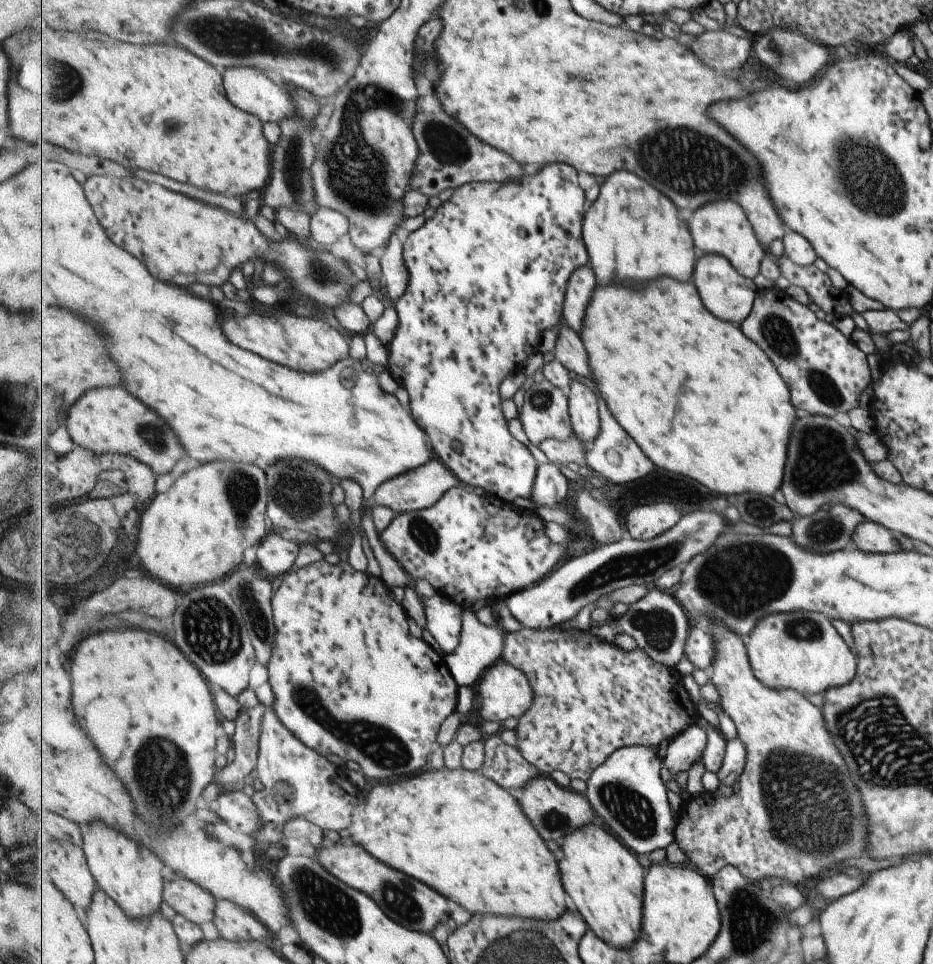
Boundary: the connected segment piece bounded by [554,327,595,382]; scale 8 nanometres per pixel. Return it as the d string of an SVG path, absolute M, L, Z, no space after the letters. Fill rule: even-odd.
M568 327L562 329L554 354L567 369L595 382L587 348L575 330Z

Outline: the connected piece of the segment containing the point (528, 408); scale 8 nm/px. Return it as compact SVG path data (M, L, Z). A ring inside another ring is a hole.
M546 379L525 386L525 391L524 403L520 409L520 423L530 442L539 447L546 439L568 440L574 431L568 392L554 386Z

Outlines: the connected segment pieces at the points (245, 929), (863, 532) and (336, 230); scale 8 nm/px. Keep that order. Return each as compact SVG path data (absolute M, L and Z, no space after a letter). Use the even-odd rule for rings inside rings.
M217 900L215 926L219 928L218 934L229 940L265 940L269 936L269 930L253 913L231 900Z
M865 520L853 530L851 541L855 547L867 553L895 553L900 546L896 543L897 534L875 522Z
M319 207L310 218L310 238L312 244L317 247L333 246L339 236L349 234L350 223L343 213Z

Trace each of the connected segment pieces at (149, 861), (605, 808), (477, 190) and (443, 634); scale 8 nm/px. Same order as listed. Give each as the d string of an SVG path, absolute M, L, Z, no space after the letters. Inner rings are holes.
M94 823L83 828L84 852L98 887L102 889L131 919L147 919L159 913L169 872L165 861L150 852L148 847L131 841L126 833Z
M643 746L624 747L616 751L596 770L588 781L586 798L598 817L638 854L673 848L678 822L667 800L667 788L662 778L663 749Z
M551 164L530 171L521 181L506 184L493 182L468 183L458 187L453 196L444 202L431 219L418 230L412 232L404 243L404 260L410 273L410 282L403 297L396 302L398 314L397 330L388 343L387 372L396 383L408 392L410 408L415 421L426 430L436 457L450 469L466 486L480 487L492 498L515 502L519 497L532 498L539 465L531 450L521 444L511 432L509 422L503 414L503 398L499 394L501 382L513 372L521 371L519 366L529 358L529 354L539 348L543 340L543 330L553 329L564 318L564 305L570 279L581 268L589 264L589 252L584 236L584 220L588 204L585 192L579 186L577 171L569 164Z
M439 592L433 597L423 597L422 602L428 631L445 655L452 654L460 642L465 607Z

